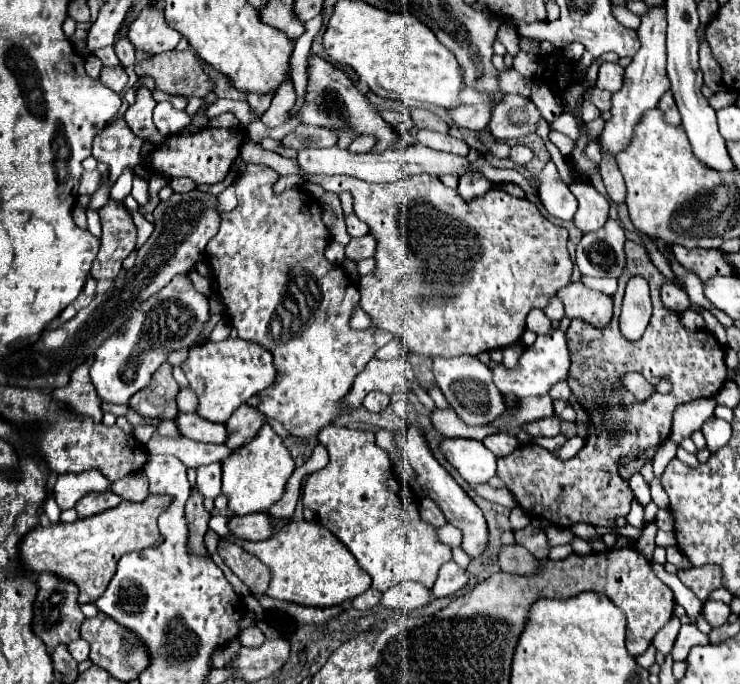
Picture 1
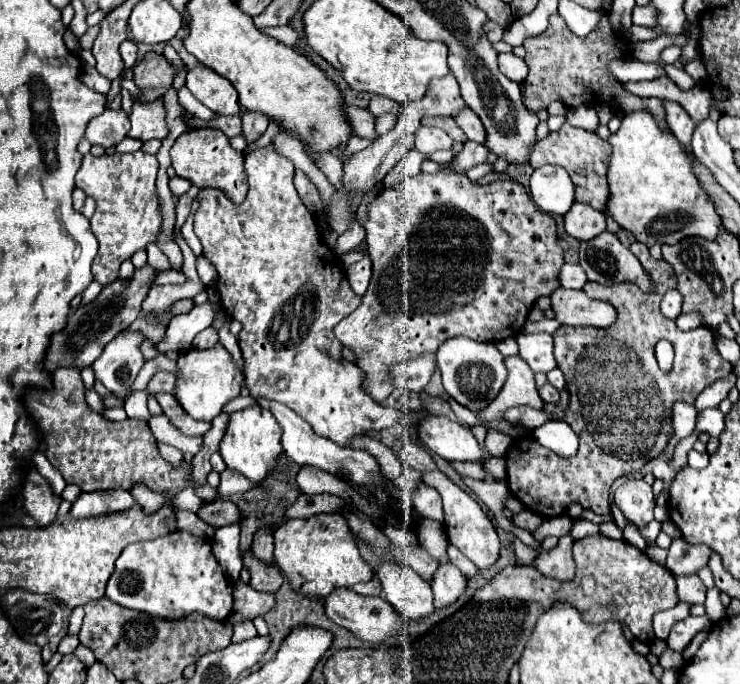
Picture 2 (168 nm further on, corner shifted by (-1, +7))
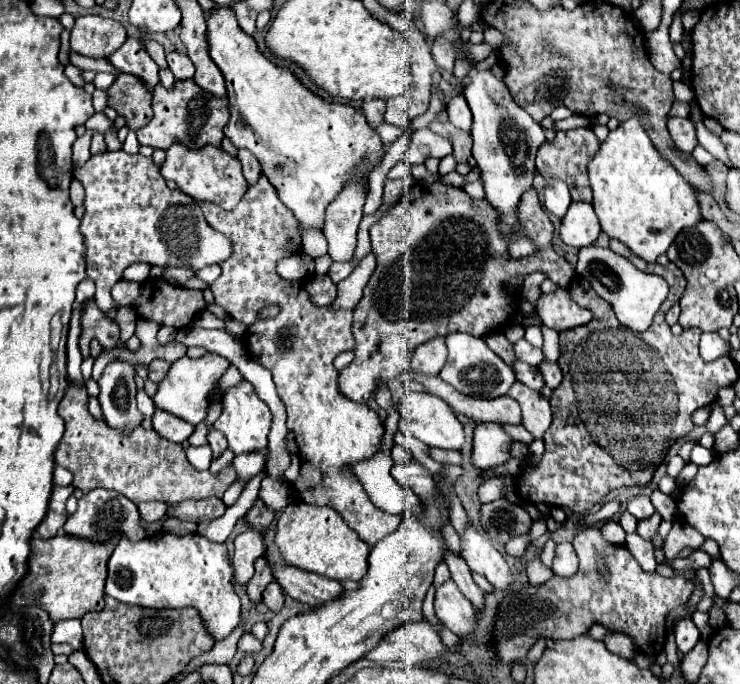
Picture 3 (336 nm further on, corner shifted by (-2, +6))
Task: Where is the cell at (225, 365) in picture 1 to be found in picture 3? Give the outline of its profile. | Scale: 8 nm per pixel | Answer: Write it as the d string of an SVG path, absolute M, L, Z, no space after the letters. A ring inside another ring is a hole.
M208 352L206 356L196 358L196 360L188 358L188 356L176 360L170 366L166 378L158 384L156 394L152 396L154 408L172 412L174 416L178 416L190 424L202 422L206 418L206 410L208 410L208 396L212 394L214 384L220 380L220 376L226 372L226 368L228 368L228 360L218 354L212 354L212 352Z

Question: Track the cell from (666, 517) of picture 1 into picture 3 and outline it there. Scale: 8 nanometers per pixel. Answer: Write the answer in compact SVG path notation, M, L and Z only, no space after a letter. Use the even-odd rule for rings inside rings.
M624 511L620 517L619 524L626 533L632 534L636 533L638 520L628 511Z

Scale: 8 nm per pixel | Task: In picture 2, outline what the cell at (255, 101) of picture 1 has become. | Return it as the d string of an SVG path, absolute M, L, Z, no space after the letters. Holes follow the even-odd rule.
M243 111L243 115L241 115L241 119L243 119L243 135L247 137L247 141L249 141L249 145L255 141L255 139L259 139L259 135L267 129L267 117L265 115L261 115L259 111Z

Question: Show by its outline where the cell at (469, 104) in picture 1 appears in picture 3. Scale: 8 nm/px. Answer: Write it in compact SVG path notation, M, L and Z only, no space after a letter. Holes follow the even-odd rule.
M352 180L344 186L336 202L326 209L326 224L322 228L328 240L328 256L334 262L350 262L356 250L356 230L362 220L366 190Z

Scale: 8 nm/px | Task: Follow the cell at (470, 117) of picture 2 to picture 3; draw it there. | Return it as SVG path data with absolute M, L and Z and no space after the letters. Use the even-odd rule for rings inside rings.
M462 94L454 96L454 98L448 102L446 112L448 112L450 122L452 122L456 128L462 128L462 130L466 130L466 132L470 130L470 126L472 126L472 114L470 114L470 108L468 108L468 104L466 104L466 100L464 100Z

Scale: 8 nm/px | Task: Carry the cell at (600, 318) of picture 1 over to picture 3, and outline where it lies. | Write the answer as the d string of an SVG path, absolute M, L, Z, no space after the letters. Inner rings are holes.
M562 288L552 294L542 294L536 302L536 312L544 326L554 328L558 332L582 326L592 320L592 312L578 306Z

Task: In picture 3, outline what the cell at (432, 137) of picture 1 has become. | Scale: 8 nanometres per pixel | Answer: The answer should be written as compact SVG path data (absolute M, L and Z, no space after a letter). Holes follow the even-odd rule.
M420 128L410 136L404 160L408 164L424 164L428 158L442 160L450 152L452 152L452 144L448 140L444 140L442 136L434 134L428 128Z

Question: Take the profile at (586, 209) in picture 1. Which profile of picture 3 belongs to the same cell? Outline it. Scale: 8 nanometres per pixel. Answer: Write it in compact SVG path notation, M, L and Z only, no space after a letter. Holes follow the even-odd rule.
M572 202L560 224L560 238L564 244L584 248L594 244L600 234L600 224L594 208L586 202Z

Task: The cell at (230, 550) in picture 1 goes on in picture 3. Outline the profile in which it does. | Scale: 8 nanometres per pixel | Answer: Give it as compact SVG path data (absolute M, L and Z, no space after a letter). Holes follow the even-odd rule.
M276 582L268 584L268 588L266 588L264 594L262 594L262 600L264 600L264 604L266 604L272 612L280 612L282 606L284 606L284 594L282 594L282 590L280 590L280 586L278 586Z

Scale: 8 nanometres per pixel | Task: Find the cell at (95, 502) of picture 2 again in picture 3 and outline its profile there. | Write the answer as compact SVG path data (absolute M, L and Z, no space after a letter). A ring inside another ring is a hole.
M92 490L88 494L84 494L80 500L78 500L78 510L74 514L68 516L66 524L64 524L64 532L68 536L74 536L74 538L84 538L84 540L90 540L90 542L96 542L96 544L102 544L102 542L108 542L116 536L124 536L132 542L136 540L144 540L148 534L146 530L142 528L140 524L140 514L138 514L138 506L128 500L124 494L116 492L116 490Z

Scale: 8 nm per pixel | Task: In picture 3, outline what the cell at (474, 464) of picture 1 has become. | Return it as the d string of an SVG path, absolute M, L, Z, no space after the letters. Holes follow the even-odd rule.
M406 392L398 402L398 412L400 412L400 430L402 432L412 434L426 446L436 446L436 448L444 448L444 450L460 450L460 446L464 442L462 424L458 422L452 408L438 396L428 394L428 392Z

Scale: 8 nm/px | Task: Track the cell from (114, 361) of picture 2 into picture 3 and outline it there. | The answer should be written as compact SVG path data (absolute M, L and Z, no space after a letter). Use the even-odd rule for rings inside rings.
M110 362L98 380L100 406L110 428L130 434L140 422L142 414L136 408L134 368L128 362Z

